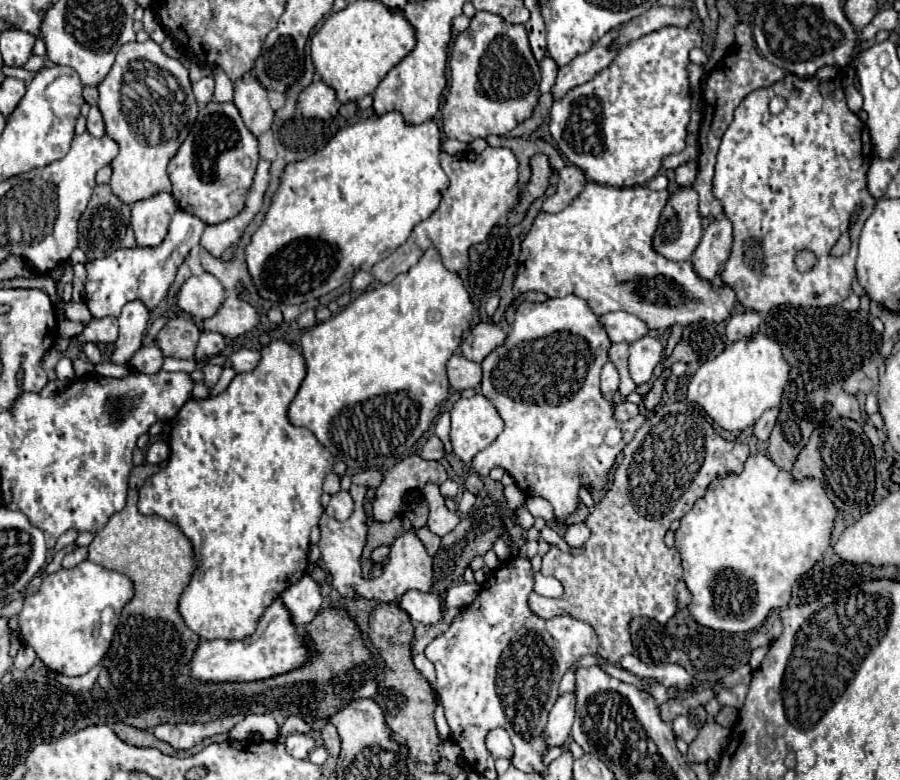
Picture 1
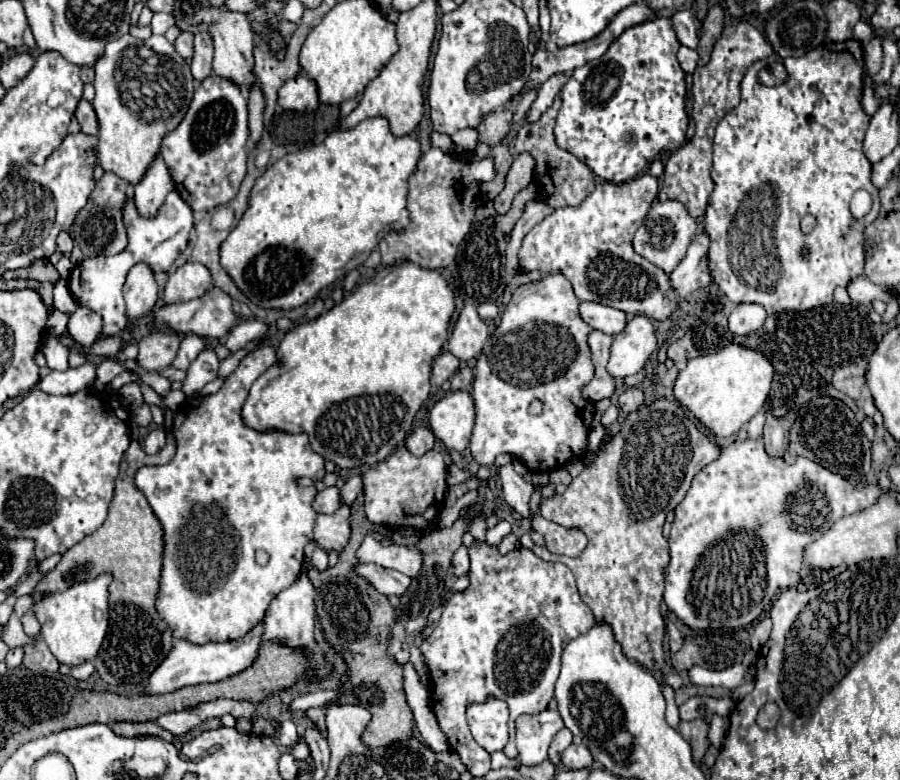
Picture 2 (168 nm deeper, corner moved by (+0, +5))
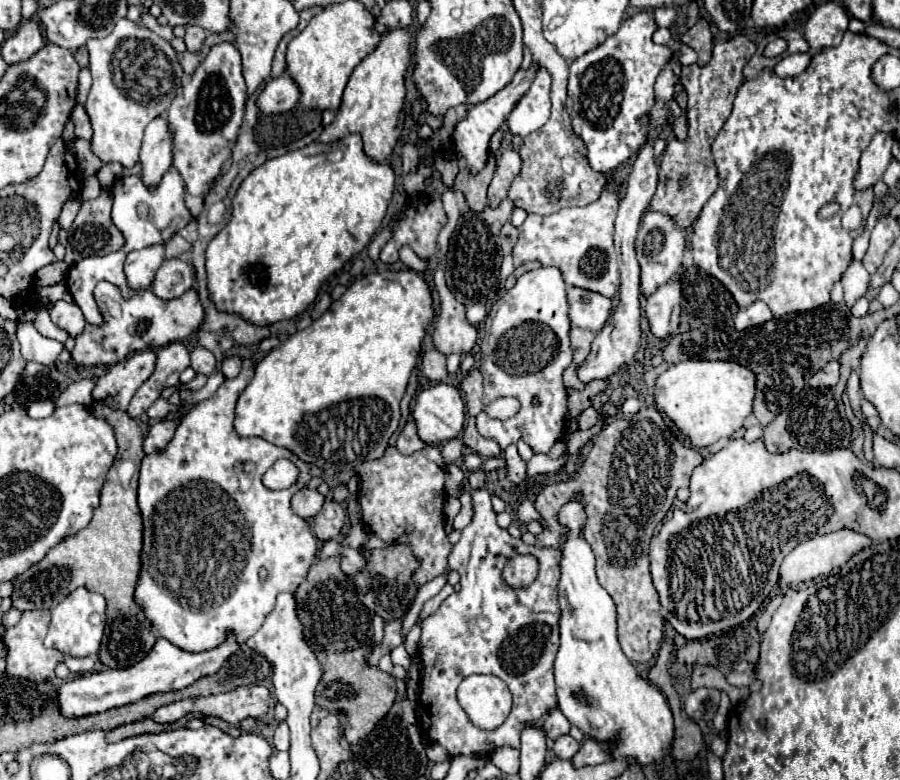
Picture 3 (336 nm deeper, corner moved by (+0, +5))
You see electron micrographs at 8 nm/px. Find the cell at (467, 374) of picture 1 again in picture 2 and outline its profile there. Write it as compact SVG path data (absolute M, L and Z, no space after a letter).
M443 351L435 357L433 361L433 371L431 371L431 381L441 387L447 379L453 377L453 373L459 369L459 359L455 359L455 355L451 355L449 351Z

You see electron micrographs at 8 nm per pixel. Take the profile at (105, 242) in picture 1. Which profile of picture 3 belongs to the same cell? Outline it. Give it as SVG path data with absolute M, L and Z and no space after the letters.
M103 189L97 199L89 199L81 203L81 209L69 229L69 243L67 243L67 255L65 263L73 265L79 259L95 257L95 255L109 255L123 247L123 233L111 223L111 191Z

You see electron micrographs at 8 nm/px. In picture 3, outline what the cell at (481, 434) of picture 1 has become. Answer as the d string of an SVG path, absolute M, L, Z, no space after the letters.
M431 385L419 393L413 407L413 419L417 423L419 437L425 443L441 445L445 441L457 439L465 425L463 397L451 385Z

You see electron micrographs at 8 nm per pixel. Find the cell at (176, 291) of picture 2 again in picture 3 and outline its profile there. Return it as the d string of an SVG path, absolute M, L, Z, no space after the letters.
M169 259L159 267L151 289L159 299L177 299L179 295L189 291L193 283L195 283L193 265L181 259Z

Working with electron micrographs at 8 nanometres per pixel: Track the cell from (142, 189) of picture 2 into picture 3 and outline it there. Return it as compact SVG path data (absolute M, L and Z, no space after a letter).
M155 119L145 129L145 139L141 147L141 179L145 187L157 187L159 179L171 167L171 133L167 129L167 121Z

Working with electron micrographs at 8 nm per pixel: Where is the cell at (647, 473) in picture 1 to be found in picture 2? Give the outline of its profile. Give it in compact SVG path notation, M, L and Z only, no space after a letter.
M657 399L649 407L641 405L637 411L629 413L621 429L605 443L601 443L595 459L585 465L585 469L571 481L571 485L561 495L553 495L541 501L539 513L565 527L577 527L587 537L589 543L577 557L553 555L547 547L533 545L533 553L547 561L565 563L575 579L581 593L581 599L597 619L611 623L615 639L621 643L625 655L647 669L663 669L665 667L665 651L663 651L663 635L665 635L665 619L661 615L661 599L663 599L663 567L667 565L669 551L667 539L661 529L665 523L665 515L673 511L689 491L691 479L711 461L719 457L719 445L709 441L705 433L699 431L697 421L691 417L687 409L669 399Z

